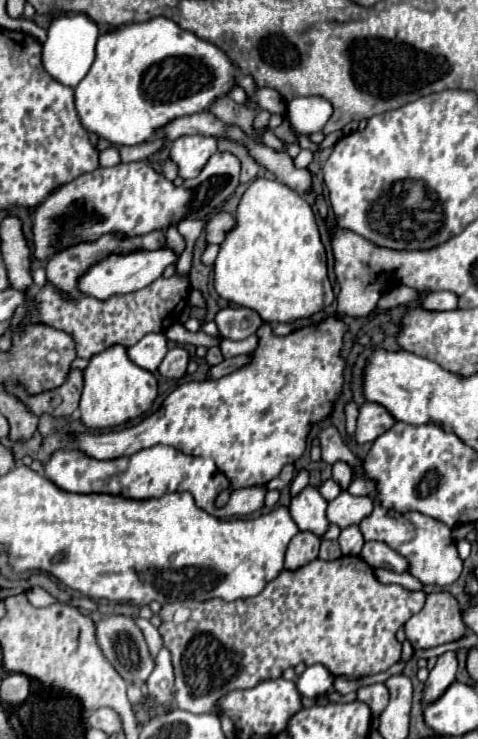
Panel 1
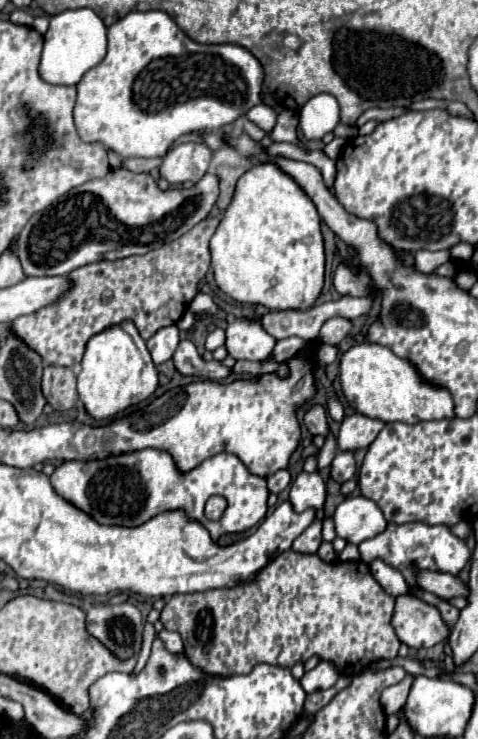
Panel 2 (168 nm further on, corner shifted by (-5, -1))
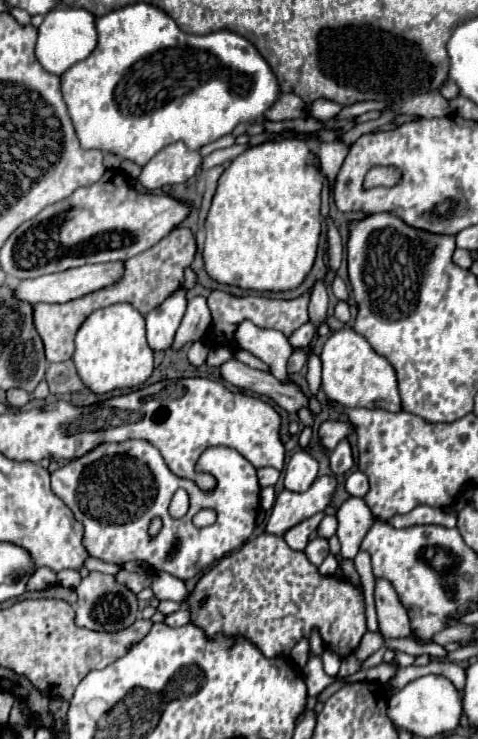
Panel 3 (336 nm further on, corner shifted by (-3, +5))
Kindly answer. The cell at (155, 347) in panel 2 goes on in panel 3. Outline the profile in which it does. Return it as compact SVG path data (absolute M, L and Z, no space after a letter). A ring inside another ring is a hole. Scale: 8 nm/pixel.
M184 284L174 290L156 310L146 316L146 336L152 350L166 350L174 342L174 334L186 312L186 288Z

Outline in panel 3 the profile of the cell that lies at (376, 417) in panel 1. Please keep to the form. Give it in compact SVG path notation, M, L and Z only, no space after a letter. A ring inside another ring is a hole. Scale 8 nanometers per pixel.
M322 422L320 428L318 428L318 436L320 436L320 442L326 450L334 450L336 444L346 438L350 432L354 432L354 428L348 424L348 422Z

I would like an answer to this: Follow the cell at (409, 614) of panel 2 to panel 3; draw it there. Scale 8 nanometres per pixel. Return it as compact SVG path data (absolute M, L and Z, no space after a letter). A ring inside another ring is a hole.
M376 578L374 602L378 612L378 630L384 638L408 638L408 612L396 598L392 584Z

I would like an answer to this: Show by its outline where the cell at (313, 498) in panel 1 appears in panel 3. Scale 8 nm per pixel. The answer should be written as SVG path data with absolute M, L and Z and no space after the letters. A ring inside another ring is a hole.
M294 452L286 464L284 486L292 492L304 492L318 476L318 460L310 452Z

